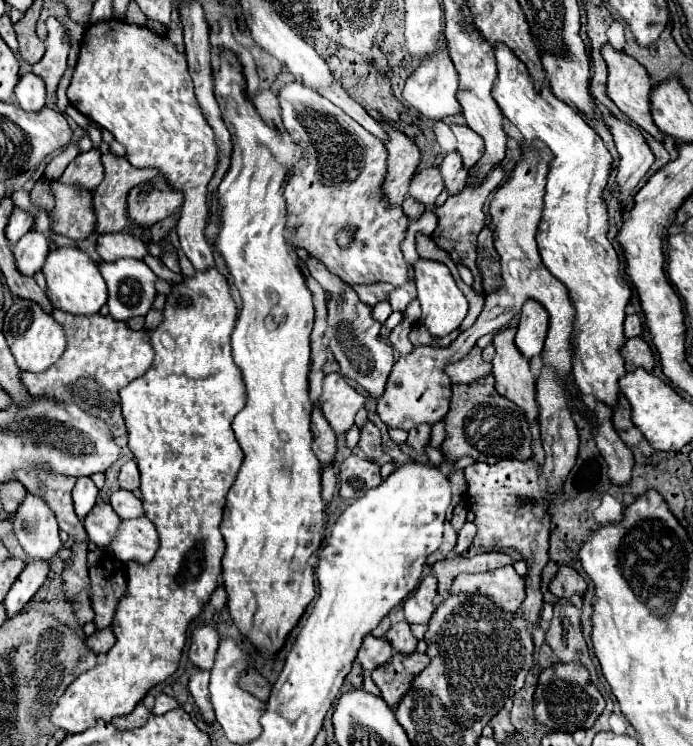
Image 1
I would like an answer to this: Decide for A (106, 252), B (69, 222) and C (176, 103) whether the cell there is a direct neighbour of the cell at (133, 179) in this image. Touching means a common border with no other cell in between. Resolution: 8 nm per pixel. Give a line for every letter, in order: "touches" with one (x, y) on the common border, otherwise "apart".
A: touches (114, 232)
B: touches (94, 210)
C: touches (141, 167)

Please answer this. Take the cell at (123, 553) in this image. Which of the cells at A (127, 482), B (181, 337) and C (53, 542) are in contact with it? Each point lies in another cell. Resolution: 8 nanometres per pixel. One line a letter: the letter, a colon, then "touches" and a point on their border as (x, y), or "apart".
A: apart
B: touches (156, 548)
C: apart

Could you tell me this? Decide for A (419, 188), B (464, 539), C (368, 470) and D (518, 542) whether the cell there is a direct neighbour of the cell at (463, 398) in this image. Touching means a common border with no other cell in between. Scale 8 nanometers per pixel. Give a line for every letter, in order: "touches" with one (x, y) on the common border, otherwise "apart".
A: apart
B: apart
C: apart
D: touches (503, 458)

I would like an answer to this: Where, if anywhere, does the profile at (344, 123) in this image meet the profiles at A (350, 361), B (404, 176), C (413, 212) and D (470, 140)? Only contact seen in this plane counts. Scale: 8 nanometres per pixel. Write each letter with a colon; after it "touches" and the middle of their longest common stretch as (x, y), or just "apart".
A: touches (330, 271)
B: touches (385, 177)
C: touches (404, 213)
D: apart

